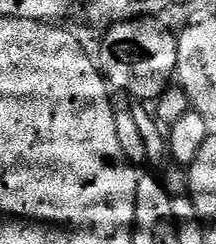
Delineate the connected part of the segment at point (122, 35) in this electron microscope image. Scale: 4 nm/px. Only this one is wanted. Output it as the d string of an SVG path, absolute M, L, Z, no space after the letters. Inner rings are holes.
M155 17L133 19L119 23L104 34L107 36L103 39L101 70L116 92L124 91L135 101L158 100L177 75L178 38L172 32L170 35L159 22Z

